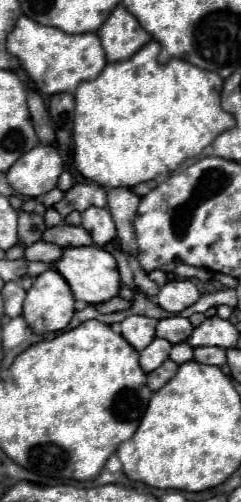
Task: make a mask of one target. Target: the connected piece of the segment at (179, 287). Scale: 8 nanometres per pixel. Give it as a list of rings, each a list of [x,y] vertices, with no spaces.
[[[172,280],[162,286],[162,290],[156,296],[156,302],[166,312],[182,312],[184,308],[192,306],[200,298],[198,288],[190,280]]]

